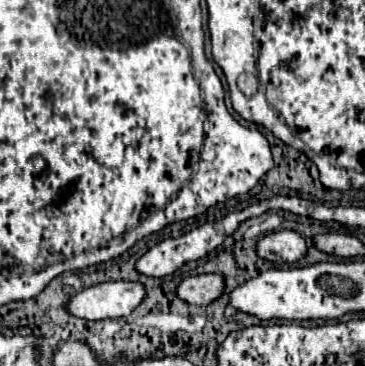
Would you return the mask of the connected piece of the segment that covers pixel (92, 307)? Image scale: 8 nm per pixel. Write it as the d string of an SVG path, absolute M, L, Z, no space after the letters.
M103 282L71 294L65 308L77 318L97 322L129 316L143 298L145 290L139 282Z

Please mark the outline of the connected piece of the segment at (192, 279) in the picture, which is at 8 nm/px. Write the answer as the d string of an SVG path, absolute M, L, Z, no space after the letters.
M199 274L199 276L189 276L181 280L181 284L175 288L177 296L187 302L187 304L197 304L205 306L219 298L223 290L223 276L219 274Z

